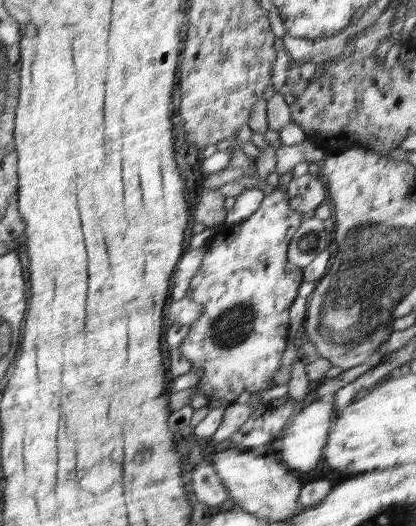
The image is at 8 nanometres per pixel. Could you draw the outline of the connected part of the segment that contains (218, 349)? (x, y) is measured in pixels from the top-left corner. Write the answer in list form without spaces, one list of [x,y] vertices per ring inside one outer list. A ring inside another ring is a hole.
[[[292,170],[289,171],[288,174],[284,174],[284,176],[280,176],[280,181],[276,189],[271,194],[264,196],[262,203],[255,213],[236,226],[222,226],[220,231],[216,232],[214,237],[208,241],[206,253],[201,261],[201,269],[197,271],[196,275],[192,278],[190,287],[186,292],[186,296],[203,307],[203,313],[201,313],[201,317],[199,317],[196,322],[190,325],[191,328],[189,329],[188,335],[185,335],[184,341],[179,345],[179,350],[189,362],[192,362],[192,368],[198,368],[200,372],[203,373],[197,385],[198,389],[200,389],[206,397],[212,395],[216,401],[228,401],[229,404],[233,404],[245,391],[254,394],[260,390],[270,390],[276,387],[276,384],[274,384],[274,377],[276,377],[276,371],[280,371],[280,361],[278,361],[278,359],[282,357],[282,353],[284,353],[284,349],[286,349],[286,345],[289,343],[287,340],[290,323],[288,309],[290,309],[294,299],[300,297],[300,287],[304,287],[303,269],[288,272],[287,251],[290,249],[291,239],[295,231],[298,230],[299,227],[303,225],[303,221],[311,215],[309,213],[298,213],[298,211],[294,211],[294,209],[290,207],[286,188],[292,179],[294,179]]]

